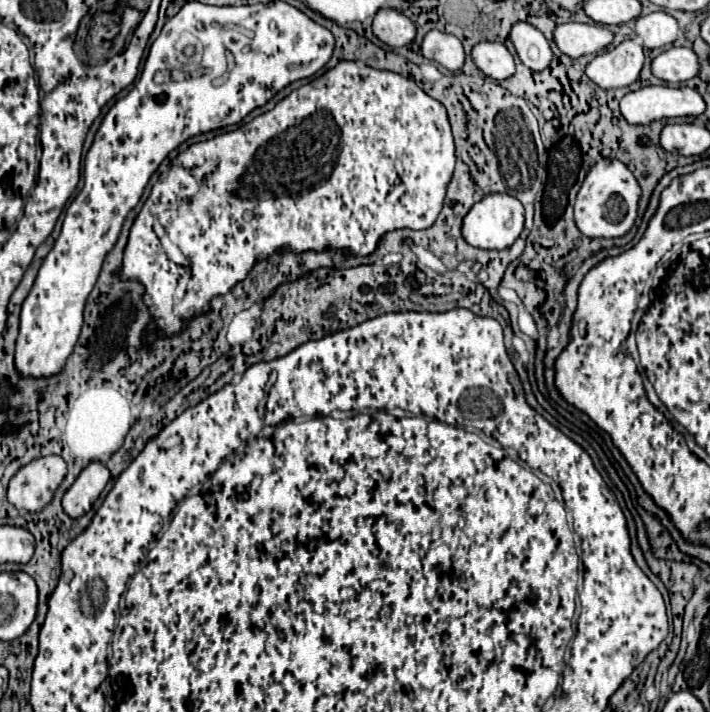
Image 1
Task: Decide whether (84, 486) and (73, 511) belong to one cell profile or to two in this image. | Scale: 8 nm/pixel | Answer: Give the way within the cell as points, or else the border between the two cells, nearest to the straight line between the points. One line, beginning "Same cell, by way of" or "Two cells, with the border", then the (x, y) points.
Same cell, by way of (73, 497)

